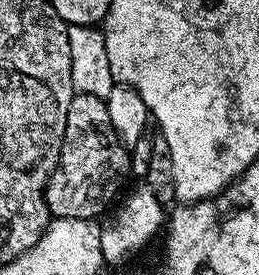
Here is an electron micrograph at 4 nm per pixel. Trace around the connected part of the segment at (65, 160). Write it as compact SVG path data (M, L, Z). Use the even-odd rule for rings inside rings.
M76 93L67 110L59 162L45 183L45 201L50 217L92 221L104 217L110 205L118 199L117 191L129 172L129 152L119 134L115 134L115 126L111 126L111 114L105 102L91 94Z

